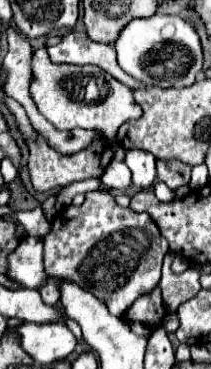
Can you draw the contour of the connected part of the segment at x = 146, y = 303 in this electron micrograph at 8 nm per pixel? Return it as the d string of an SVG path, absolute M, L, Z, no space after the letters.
M157 287L133 303L133 307L127 311L127 321L139 321L143 325L155 327L163 323L165 315L167 311L161 299L161 289Z

